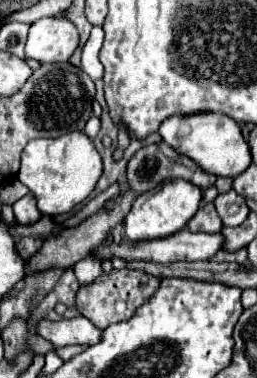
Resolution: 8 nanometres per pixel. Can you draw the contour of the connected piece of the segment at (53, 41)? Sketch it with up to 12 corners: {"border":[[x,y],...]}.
{"border":[[66,18],[30,26],[26,58],[68,62],[78,30]]}

